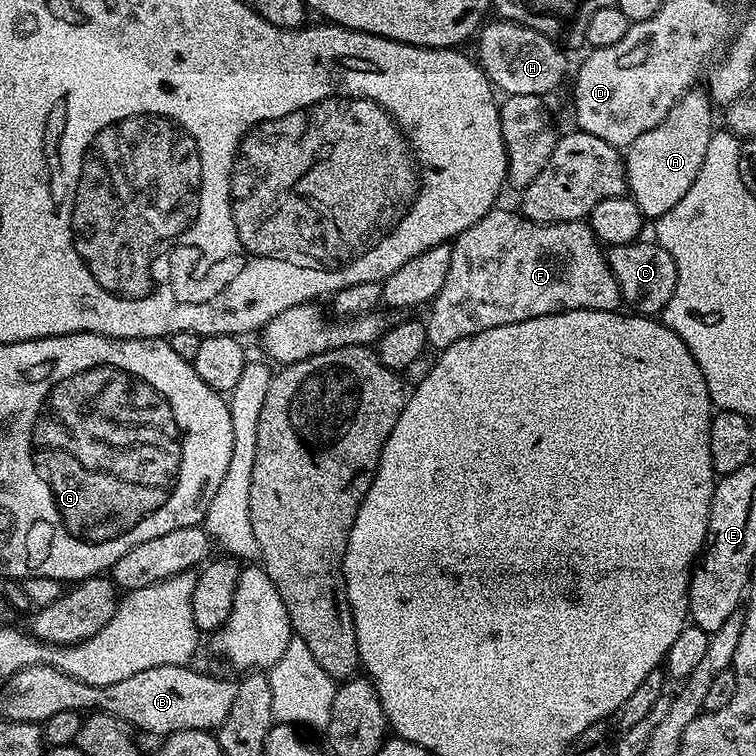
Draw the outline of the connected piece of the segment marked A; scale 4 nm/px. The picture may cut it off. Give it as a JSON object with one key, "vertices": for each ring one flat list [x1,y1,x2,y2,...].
{"vertices":[[693,86,672,107,670,114,654,126,654,130,646,130,642,138,634,138,634,142,628,145,624,156,627,195,632,197,645,218,666,214,666,210,671,210,678,203,678,198,683,198,686,190,690,190,694,178,698,178,702,158,706,158,706,145,714,131,712,111,714,105,707,91]]}

